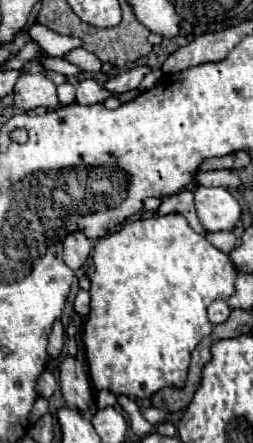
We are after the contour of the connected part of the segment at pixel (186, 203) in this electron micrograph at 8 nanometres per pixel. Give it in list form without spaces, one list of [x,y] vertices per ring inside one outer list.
[[[182,190],[178,196],[176,194],[168,196],[166,200],[162,200],[160,208],[155,211],[144,211],[140,219],[144,220],[158,215],[162,216],[170,214],[170,212],[180,212],[188,220],[188,224],[192,226],[194,232],[206,234],[206,230],[198,222],[198,216],[196,216],[196,210],[194,210],[194,194],[190,190]]]

